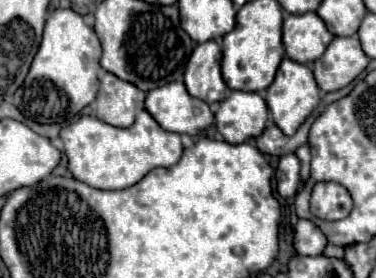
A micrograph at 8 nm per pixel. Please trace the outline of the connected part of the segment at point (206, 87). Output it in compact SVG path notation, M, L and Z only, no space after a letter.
M215 40L203 42L193 50L185 68L185 86L189 94L209 104L225 98L227 84L221 76L221 46Z

